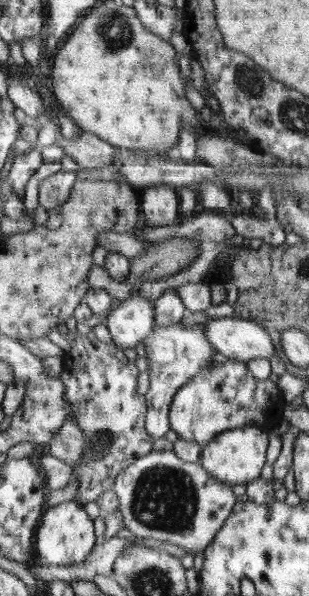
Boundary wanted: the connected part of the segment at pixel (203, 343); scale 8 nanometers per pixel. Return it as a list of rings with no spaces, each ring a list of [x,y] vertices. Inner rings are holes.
[[[181,322],[167,326],[156,326],[143,340],[150,378],[149,389],[145,395],[148,399],[146,416],[147,430],[154,437],[164,437],[172,429],[170,406],[177,392],[205,367],[218,364],[211,362],[214,354],[219,354],[209,342],[204,324],[187,327]]]

